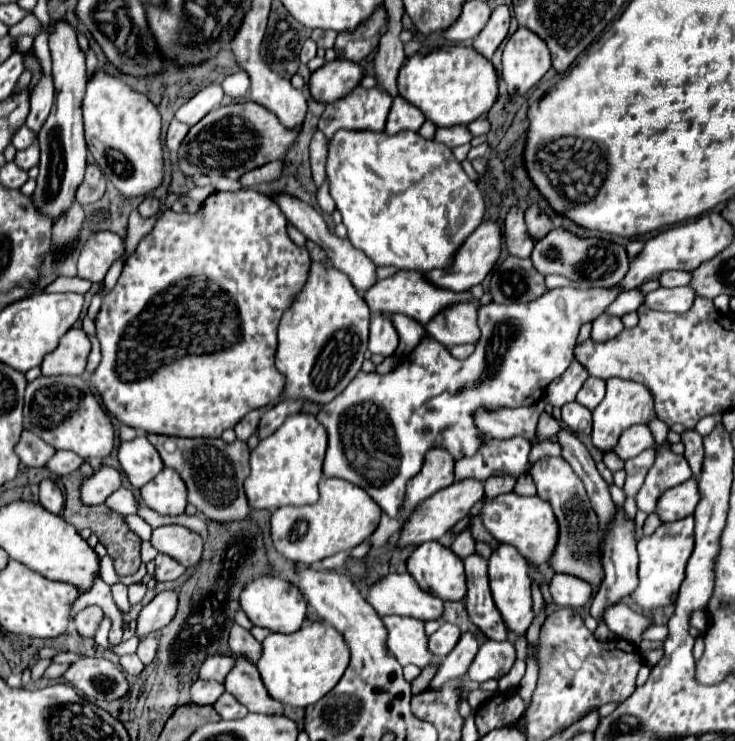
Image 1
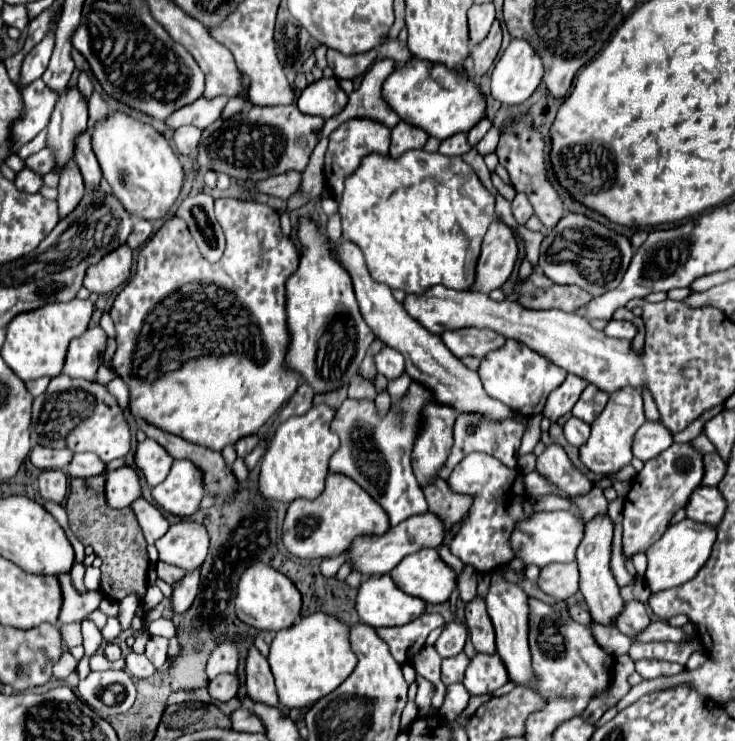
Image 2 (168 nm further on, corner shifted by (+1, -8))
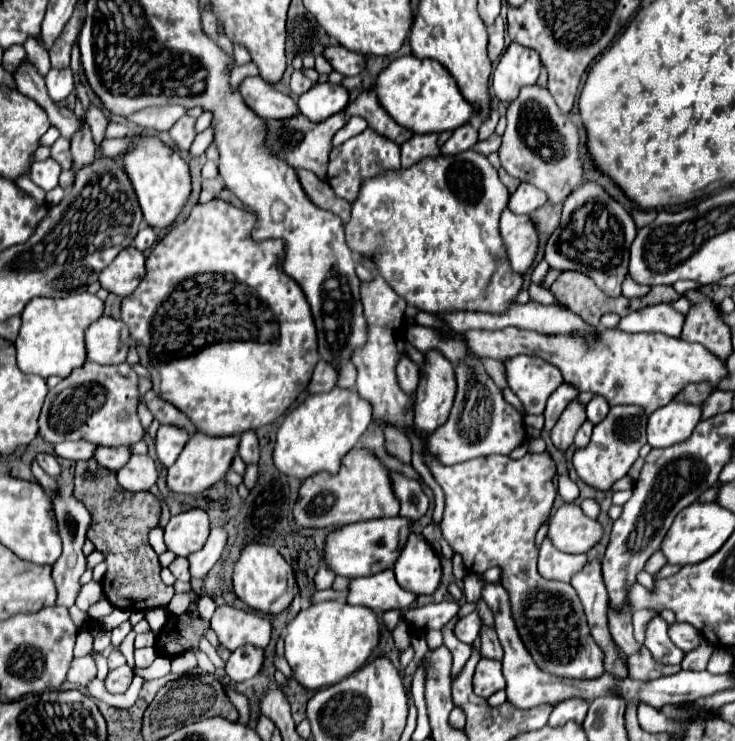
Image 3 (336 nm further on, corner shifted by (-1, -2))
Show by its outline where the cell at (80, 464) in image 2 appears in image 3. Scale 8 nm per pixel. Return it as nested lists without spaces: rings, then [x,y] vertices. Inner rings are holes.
[[[98,446],[94,458],[102,466],[106,466],[106,468],[116,472],[118,468],[126,466],[126,462],[130,460],[130,448],[128,446],[118,446],[118,448],[114,448],[114,446]]]

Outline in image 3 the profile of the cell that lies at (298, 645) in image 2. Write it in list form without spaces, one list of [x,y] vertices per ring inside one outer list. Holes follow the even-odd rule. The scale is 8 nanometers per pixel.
[[[330,600],[306,610],[286,626],[286,660],[294,670],[294,678],[306,688],[332,686],[356,670],[360,670],[370,654],[380,644],[382,612],[374,612],[366,606],[350,606],[346,602]]]

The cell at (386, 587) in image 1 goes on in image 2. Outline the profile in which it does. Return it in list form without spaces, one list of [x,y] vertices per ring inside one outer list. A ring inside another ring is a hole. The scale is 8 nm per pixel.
[[[384,574],[370,576],[360,584],[356,610],[360,620],[374,628],[400,626],[422,616],[426,612],[426,602],[404,594],[394,586],[392,578]]]

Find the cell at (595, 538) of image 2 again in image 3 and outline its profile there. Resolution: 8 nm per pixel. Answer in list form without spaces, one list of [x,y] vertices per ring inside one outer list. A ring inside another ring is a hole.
[[[608,610],[608,620],[610,620],[610,632],[612,632],[616,644],[620,646],[620,650],[628,658],[634,656],[634,652],[640,652],[642,644],[638,644],[634,640],[634,634],[632,634],[632,628],[630,628],[630,612],[628,610],[624,610],[624,612]]]

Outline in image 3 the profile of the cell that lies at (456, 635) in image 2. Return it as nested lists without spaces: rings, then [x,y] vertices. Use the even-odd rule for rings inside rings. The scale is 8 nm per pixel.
[[[472,612],[472,614],[468,614],[466,618],[460,618],[460,620],[458,620],[458,624],[456,624],[456,628],[454,628],[454,634],[456,634],[462,642],[472,644],[472,642],[478,638],[480,628],[482,628],[482,620],[480,620],[478,612]]]

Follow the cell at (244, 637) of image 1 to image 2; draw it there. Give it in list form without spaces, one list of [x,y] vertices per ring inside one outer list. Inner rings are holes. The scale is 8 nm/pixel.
[[[256,646],[248,648],[244,672],[246,672],[246,690],[248,690],[250,698],[254,698],[256,702],[264,702],[268,706],[278,706],[270,666],[266,662],[266,656],[260,654],[260,650]]]

